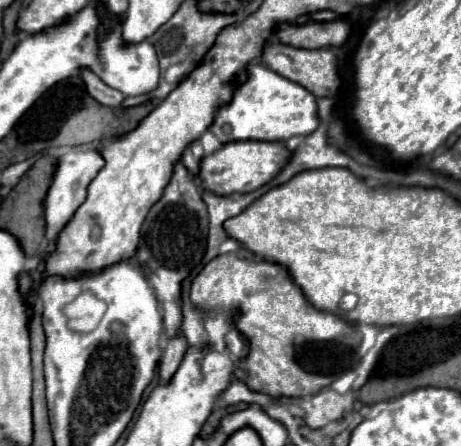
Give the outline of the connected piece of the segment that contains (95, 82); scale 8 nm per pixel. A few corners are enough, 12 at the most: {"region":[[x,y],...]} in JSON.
{"region":[[88,67],[80,77],[88,93],[106,107],[120,107],[124,93],[108,87]]}

